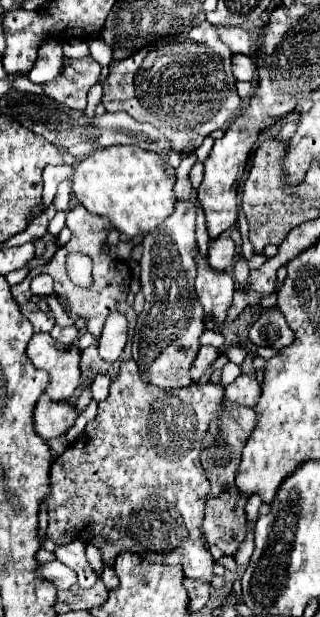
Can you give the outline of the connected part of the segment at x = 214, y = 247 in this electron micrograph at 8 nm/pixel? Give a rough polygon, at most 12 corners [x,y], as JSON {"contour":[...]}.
{"contour":[[229,231],[209,241],[209,265],[229,271],[235,243]]}

